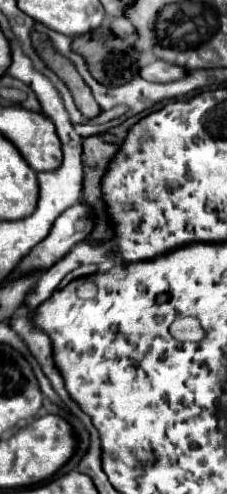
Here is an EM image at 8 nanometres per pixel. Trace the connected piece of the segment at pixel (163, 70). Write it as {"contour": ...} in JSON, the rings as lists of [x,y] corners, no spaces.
{"contour":[[[155,60],[139,70],[139,76],[149,82],[173,82],[185,74],[187,72],[181,66],[171,66],[169,62],[163,60]]]}

